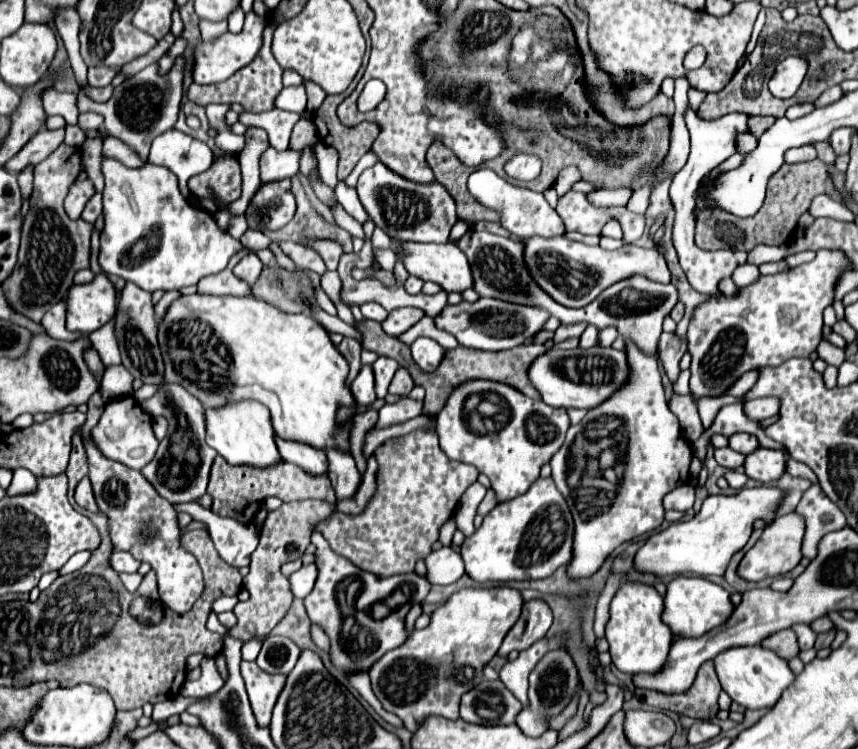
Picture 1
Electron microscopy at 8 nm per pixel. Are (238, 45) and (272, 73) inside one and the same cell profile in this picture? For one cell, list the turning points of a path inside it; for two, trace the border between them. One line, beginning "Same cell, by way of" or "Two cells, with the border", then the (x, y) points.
Two cells, with the border (220, 82), (224, 82), (224, 80), (233, 76), (239, 69), (246, 67), (258, 55), (258, 50), (260, 50), (262, 45), (266, 18)

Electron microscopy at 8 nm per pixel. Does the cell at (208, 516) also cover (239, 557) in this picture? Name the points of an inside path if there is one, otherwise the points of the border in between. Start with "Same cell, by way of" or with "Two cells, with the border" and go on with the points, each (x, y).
Same cell, by way of (241, 535), (242, 553)

